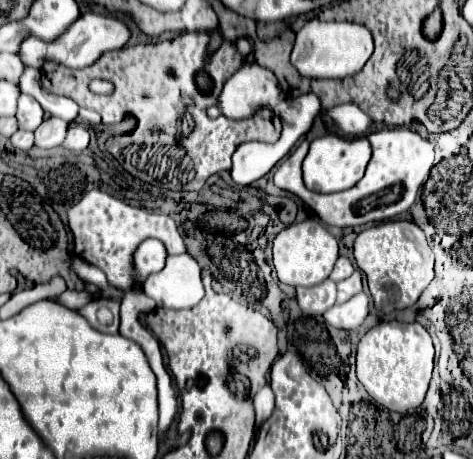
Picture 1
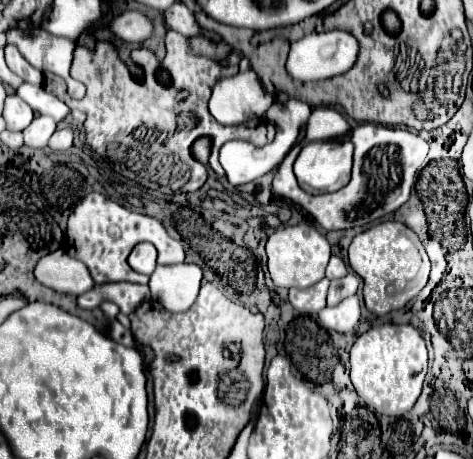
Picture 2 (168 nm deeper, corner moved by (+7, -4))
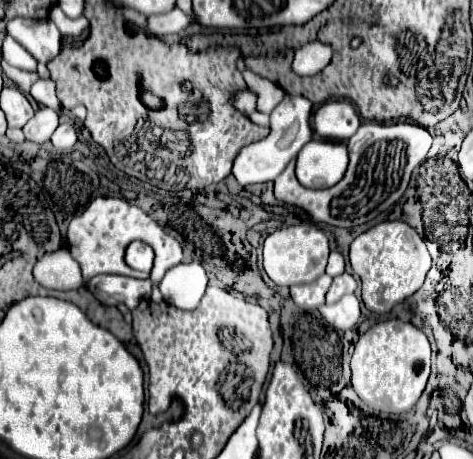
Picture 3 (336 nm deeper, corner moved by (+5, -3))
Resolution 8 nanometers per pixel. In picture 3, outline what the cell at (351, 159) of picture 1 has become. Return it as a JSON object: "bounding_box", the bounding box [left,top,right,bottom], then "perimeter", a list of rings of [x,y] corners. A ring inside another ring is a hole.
{"bounding_box":[297,138,349,190],"perimeter":[[[313,138],[297,156],[297,180],[315,190],[335,186],[347,170],[349,156],[343,142],[329,142]]]}

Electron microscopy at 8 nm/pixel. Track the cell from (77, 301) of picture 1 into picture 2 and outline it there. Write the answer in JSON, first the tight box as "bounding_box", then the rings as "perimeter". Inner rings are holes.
{"bounding_box":[77,283,149,315],"perimeter":[[[103,283],[83,293],[77,303],[81,309],[97,309],[105,301],[113,301],[119,305],[121,313],[129,315],[133,313],[149,295],[147,285],[135,285],[135,283]]]}

